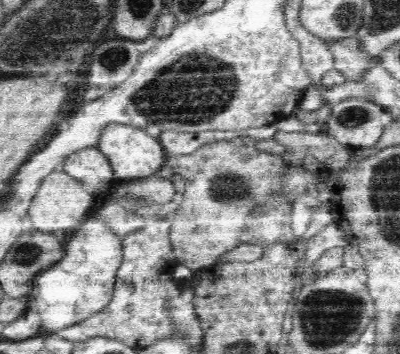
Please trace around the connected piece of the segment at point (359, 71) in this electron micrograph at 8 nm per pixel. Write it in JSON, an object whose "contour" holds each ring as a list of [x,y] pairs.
{"contour":[[[358,36],[325,42],[328,51],[333,54],[335,70],[341,72],[347,80],[358,80],[369,68],[379,63],[379,60],[360,51]]]}

